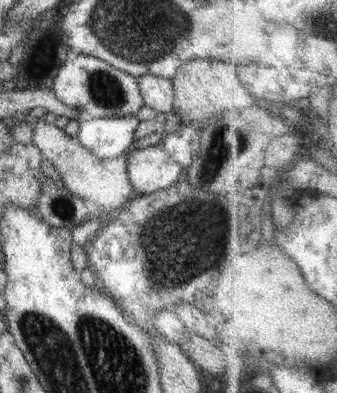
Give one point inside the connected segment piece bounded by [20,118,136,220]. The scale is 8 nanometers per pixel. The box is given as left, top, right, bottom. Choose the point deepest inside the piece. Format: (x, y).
(103, 184)

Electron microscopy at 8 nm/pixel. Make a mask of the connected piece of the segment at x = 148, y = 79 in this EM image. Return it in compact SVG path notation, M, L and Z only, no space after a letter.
M143 74L137 77L137 83L146 106L158 113L169 113L174 109L174 89L170 79Z

